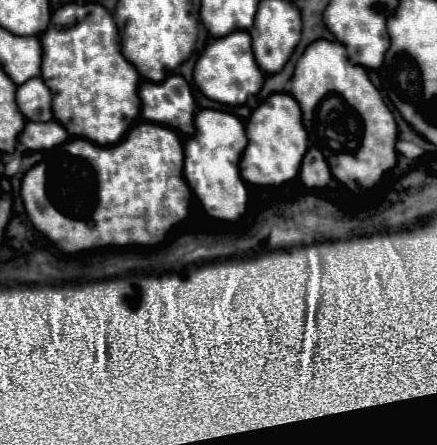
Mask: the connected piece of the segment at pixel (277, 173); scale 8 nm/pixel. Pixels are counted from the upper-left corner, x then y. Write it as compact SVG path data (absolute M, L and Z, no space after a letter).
M271 94L247 122L249 144L241 158L241 176L257 186L279 186L297 176L307 150L307 132L301 122L301 108L291 94Z

